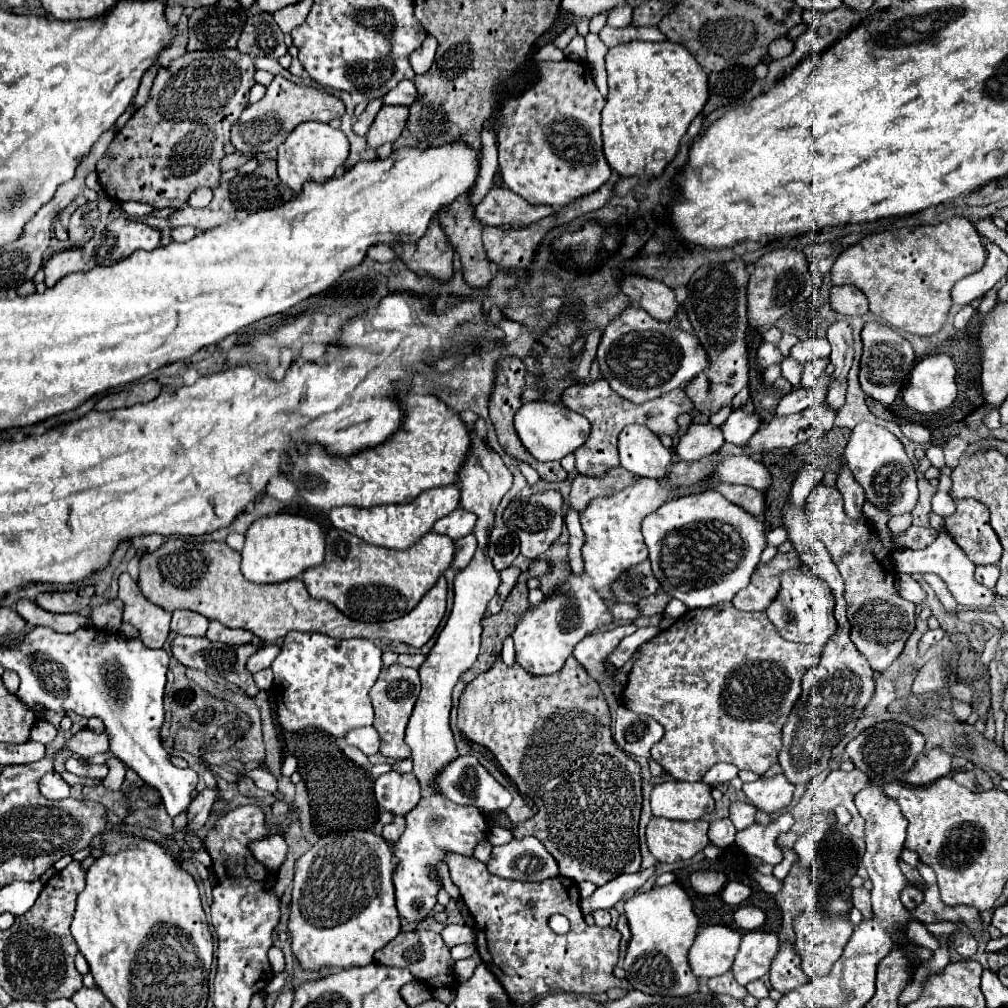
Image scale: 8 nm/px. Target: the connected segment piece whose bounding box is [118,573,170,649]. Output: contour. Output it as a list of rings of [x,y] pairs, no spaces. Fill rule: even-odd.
[[[128,573],[120,575],[118,585],[118,599],[124,603],[122,623],[136,627],[144,645],[152,649],[164,647],[170,635],[170,613],[148,601]]]

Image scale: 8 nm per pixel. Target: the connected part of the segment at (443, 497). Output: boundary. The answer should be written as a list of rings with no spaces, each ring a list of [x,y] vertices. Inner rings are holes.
[[[452,483],[448,487],[436,487],[420,493],[410,503],[400,503],[400,505],[378,505],[372,509],[360,509],[360,507],[334,507],[330,511],[330,521],[336,529],[350,531],[364,539],[366,543],[388,547],[388,549],[408,549],[412,543],[416,543],[424,533],[432,529],[432,525],[450,515],[460,503],[460,489]]]

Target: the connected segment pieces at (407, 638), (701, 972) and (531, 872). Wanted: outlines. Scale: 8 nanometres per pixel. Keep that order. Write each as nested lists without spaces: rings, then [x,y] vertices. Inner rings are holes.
[[[440,575],[438,583],[422,597],[422,601],[408,615],[390,623],[382,623],[382,639],[422,647],[436,633],[444,613],[446,613],[446,579],[444,575]]]
[[[724,925],[702,929],[688,951],[688,963],[698,979],[710,979],[730,971],[738,953],[742,933]]]
[[[524,837],[524,839],[512,839],[506,845],[492,847],[492,857],[486,863],[488,871],[504,877],[504,879],[518,879],[518,881],[544,881],[550,877],[558,875],[558,865],[554,857],[544,849],[544,845],[534,839],[534,837]]]

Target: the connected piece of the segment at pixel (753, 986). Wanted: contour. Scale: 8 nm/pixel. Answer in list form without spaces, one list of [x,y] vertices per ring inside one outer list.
[[[758,979],[758,981],[752,981],[752,983],[748,983],[746,985],[746,989],[748,989],[748,993],[750,995],[754,995],[756,999],[764,999],[764,997],[768,997],[768,987]]]

